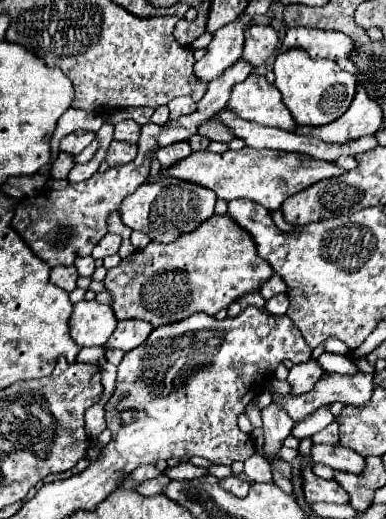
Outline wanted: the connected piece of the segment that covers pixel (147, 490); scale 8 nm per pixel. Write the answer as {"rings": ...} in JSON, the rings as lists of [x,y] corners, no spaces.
{"rings":[[[160,474],[158,478],[152,478],[152,480],[146,480],[142,482],[136,490],[142,494],[142,496],[154,496],[154,494],[162,494],[162,490],[166,488],[166,482],[170,482],[170,478],[166,474]]]}

